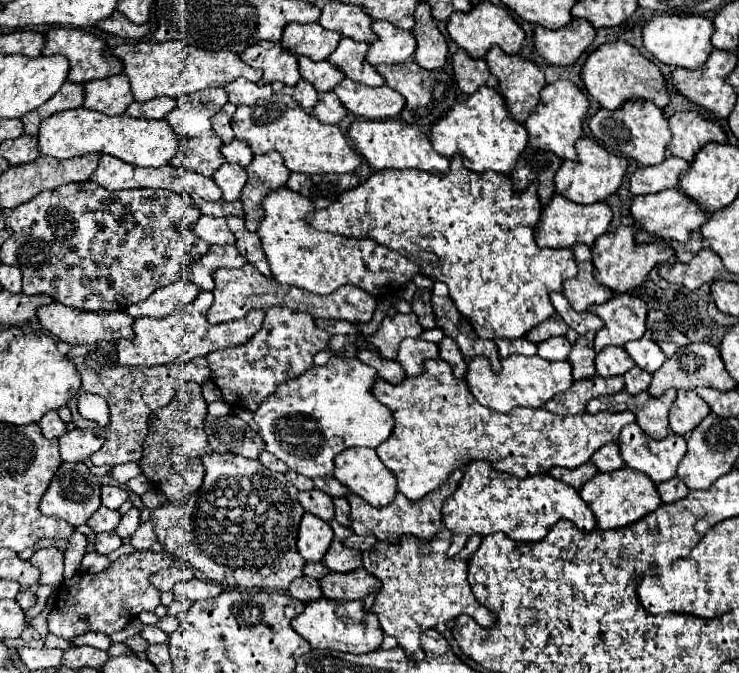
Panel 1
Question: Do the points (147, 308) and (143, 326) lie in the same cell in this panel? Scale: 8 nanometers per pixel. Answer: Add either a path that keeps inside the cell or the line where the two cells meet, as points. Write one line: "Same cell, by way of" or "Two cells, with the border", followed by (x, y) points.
Two cells, with the border (135, 320), (138, 317), (162, 318), (171, 315), (180, 307), (186, 306), (188, 303), (194, 302), (194, 299), (197, 299), (197, 296), (201, 292)

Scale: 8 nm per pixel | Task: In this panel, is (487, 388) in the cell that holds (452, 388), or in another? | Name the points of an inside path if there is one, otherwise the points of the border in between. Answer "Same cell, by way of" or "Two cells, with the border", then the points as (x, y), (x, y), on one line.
Two cells, with the border (464, 379), (472, 395), (484, 407), (494, 409), (494, 411), (509, 413), (512, 409), (520, 407), (544, 408)

